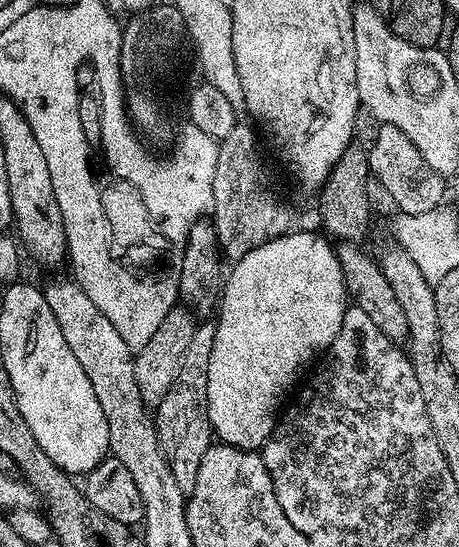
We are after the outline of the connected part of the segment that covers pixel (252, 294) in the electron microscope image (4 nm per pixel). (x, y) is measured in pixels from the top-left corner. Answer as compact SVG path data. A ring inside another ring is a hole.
M296 232L283 233L278 239L270 239L270 243L262 243L262 247L254 247L254 251L246 251L223 278L206 399L212 432L225 445L253 451L263 446L276 427L284 396L297 388L296 380L303 375L304 368L327 353L342 327L344 312L350 307L350 294L344 286L333 242L319 232Z

